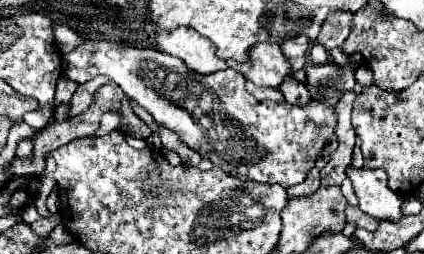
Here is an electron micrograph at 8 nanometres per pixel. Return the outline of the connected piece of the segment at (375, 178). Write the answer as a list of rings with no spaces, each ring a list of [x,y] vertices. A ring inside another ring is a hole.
[[[350,168],[346,170],[354,192],[358,196],[358,208],[366,212],[368,216],[374,216],[378,220],[400,220],[400,196],[392,192],[386,184],[386,172],[384,170],[356,170]]]

